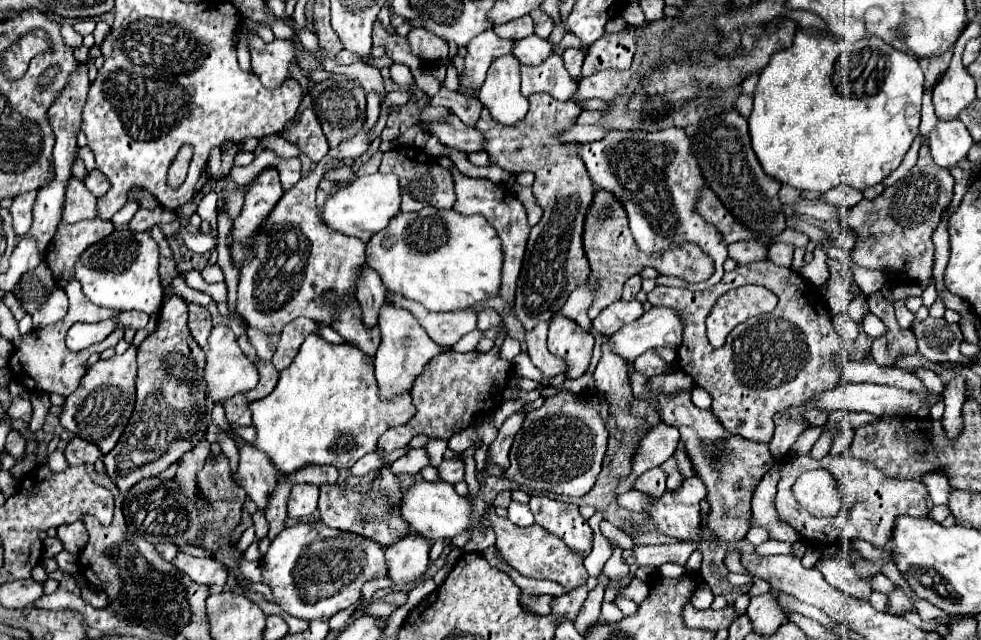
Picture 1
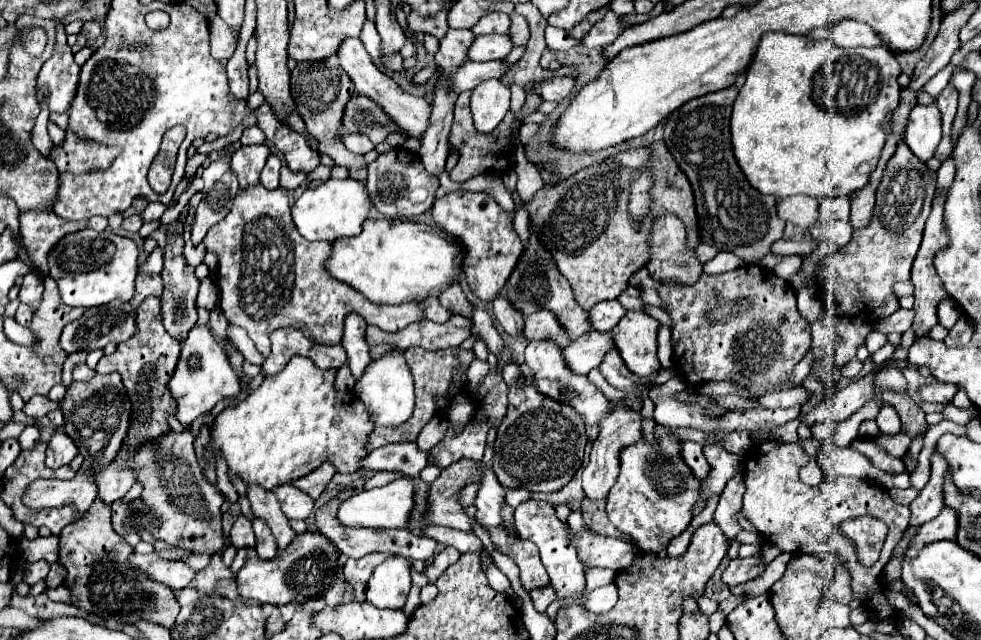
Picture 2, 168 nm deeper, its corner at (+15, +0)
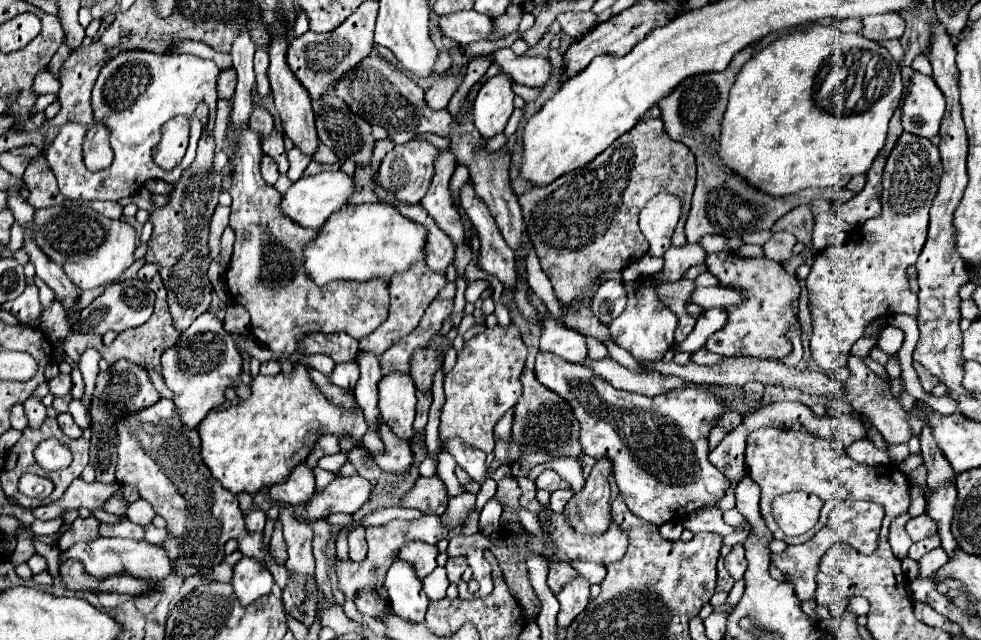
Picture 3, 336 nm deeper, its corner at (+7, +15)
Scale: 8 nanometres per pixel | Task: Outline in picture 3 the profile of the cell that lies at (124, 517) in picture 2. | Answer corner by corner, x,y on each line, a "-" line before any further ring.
111,496
111,498
105,502
103,510
109,512
109,514
115,514
115,516
121,516
121,514
125,514
125,510
127,510
127,502
121,500
121,498
117,498
117,496

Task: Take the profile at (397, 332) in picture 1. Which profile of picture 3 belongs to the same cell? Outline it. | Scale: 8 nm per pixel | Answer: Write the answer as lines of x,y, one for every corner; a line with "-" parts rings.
397,372
383,376
379,382
381,418
397,438
407,442
413,438
415,402
415,384
411,376
401,376

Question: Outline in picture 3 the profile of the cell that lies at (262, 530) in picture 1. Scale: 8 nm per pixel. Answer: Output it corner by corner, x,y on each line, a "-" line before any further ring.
249,510
245,514
245,528
247,532
263,532
263,526
265,526
265,512
263,510

